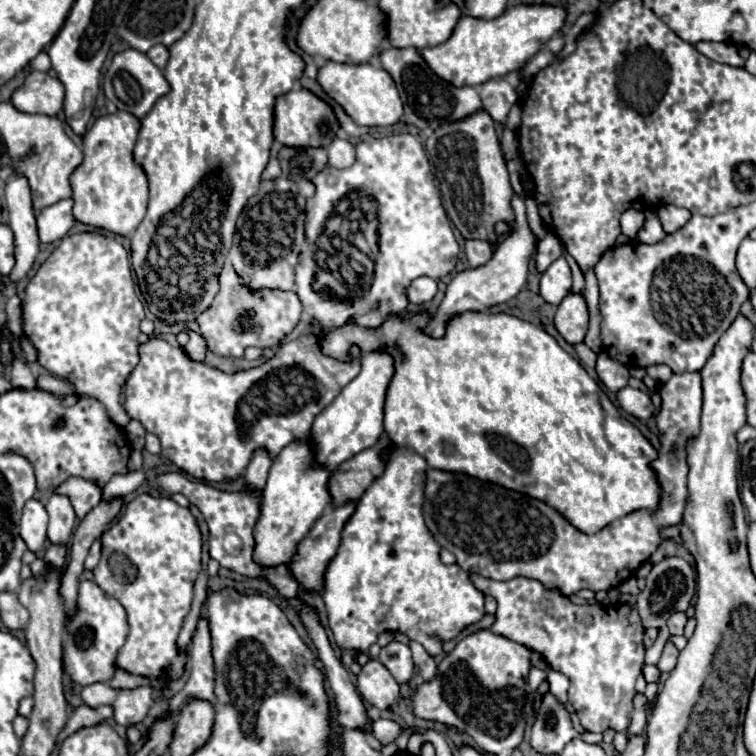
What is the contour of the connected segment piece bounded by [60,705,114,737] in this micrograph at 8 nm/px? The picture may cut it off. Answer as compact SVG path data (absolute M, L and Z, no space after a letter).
M82 705L82 707L76 707L64 727L64 731L60 733L60 737L70 737L74 735L78 729L84 729L84 727L94 727L106 719L112 717L112 707L98 707L98 709L92 709L88 705Z

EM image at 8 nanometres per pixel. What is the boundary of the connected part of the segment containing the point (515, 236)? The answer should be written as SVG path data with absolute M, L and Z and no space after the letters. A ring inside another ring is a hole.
M518 195L514 197L512 207L514 207L514 213L516 213L516 221L512 225L512 231L508 233L504 243L494 251L494 257L486 265L476 267L476 269L466 269L466 271L458 273L450 281L450 285L446 289L446 297L444 297L442 305L438 307L438 311L434 313L430 325L428 325L428 335L442 337L444 335L444 325L446 325L448 317L464 313L468 309L470 311L486 311L488 307L492 307L496 303L510 301L526 285L528 263L530 263L530 257L534 255L534 249L536 249L534 247L534 235L532 235L532 231L528 227L528 221L526 221L524 201Z

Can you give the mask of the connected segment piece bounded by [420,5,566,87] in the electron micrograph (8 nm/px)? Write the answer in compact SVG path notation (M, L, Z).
M516 5L490 21L460 17L448 41L420 49L420 55L440 79L456 87L476 87L518 71L548 43L548 39L552 39L552 35L560 31L564 19L566 11L552 5Z

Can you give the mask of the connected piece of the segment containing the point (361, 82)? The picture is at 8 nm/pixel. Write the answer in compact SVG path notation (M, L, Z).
M326 61L318 69L316 81L322 87L322 91L328 97L332 97L356 125L388 127L398 123L398 119L402 117L402 101L396 91L396 85L392 77L388 77L388 73L384 73L384 69L380 69L378 65L372 63L350 65L350 63Z

